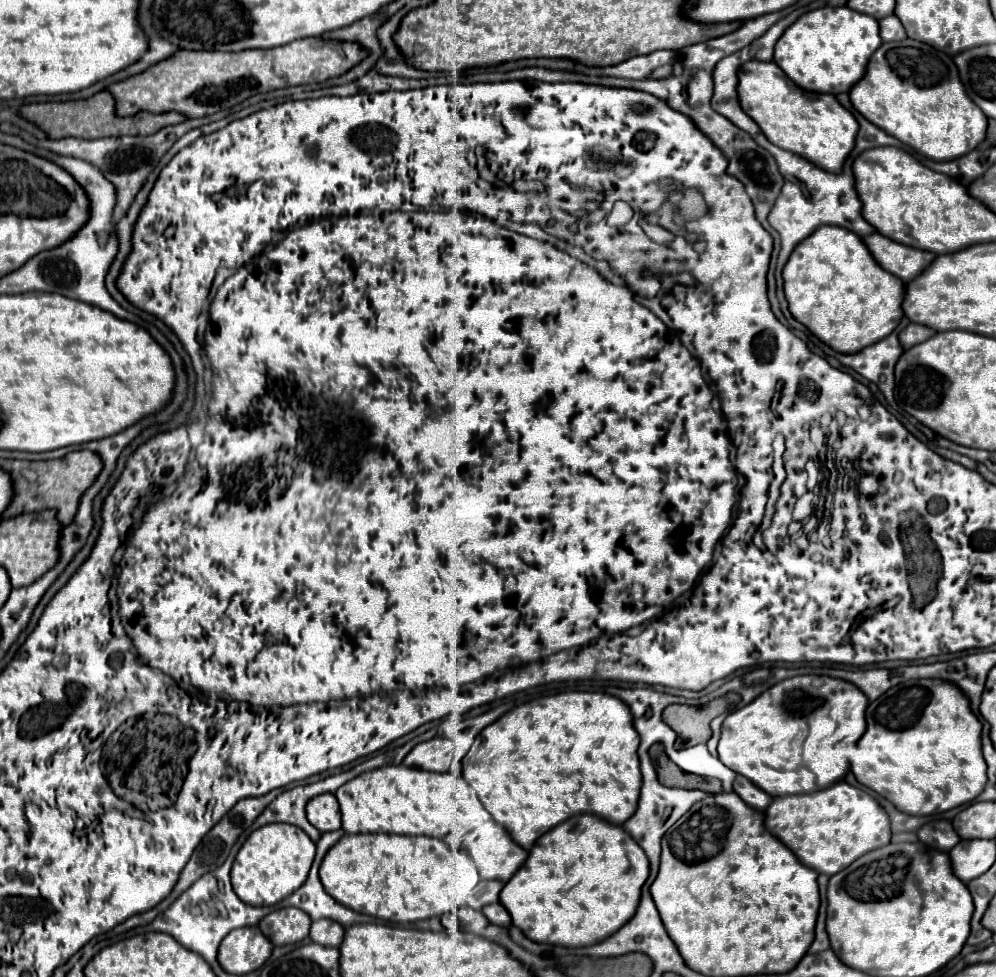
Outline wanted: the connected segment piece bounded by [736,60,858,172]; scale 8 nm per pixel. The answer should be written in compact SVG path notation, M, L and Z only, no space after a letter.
M750 60L740 66L736 90L742 110L760 126L774 146L800 154L828 172L840 172L846 156L854 148L858 122L834 94L802 90L782 72L780 66L760 60Z

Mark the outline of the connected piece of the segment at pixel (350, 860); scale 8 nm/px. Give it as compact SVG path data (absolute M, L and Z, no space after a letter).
M344 834L324 856L320 866L320 880L324 890L340 904L390 922L416 922L432 916L454 912L466 904L466 896L480 882L472 858L458 854L438 838L398 836L398 834Z

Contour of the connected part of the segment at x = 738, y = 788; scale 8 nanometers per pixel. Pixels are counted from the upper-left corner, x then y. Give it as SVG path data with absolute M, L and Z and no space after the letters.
M736 776L734 780L734 792L750 806L756 808L758 812L764 812L768 808L768 804L772 802L772 796L766 794L764 790L760 790L758 786L754 786L748 778L744 776Z

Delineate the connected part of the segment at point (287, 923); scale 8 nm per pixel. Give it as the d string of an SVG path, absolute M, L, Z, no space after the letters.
M280 908L264 916L258 928L274 946L284 946L302 942L310 932L310 924L310 916L300 908Z

